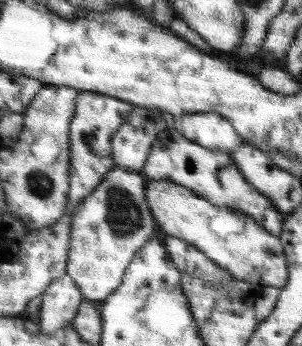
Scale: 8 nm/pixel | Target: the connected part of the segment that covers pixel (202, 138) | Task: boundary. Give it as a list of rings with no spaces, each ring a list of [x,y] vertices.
[[[215,112],[182,115],[177,118],[176,128],[187,139],[213,151],[234,153],[245,144],[231,121]]]

